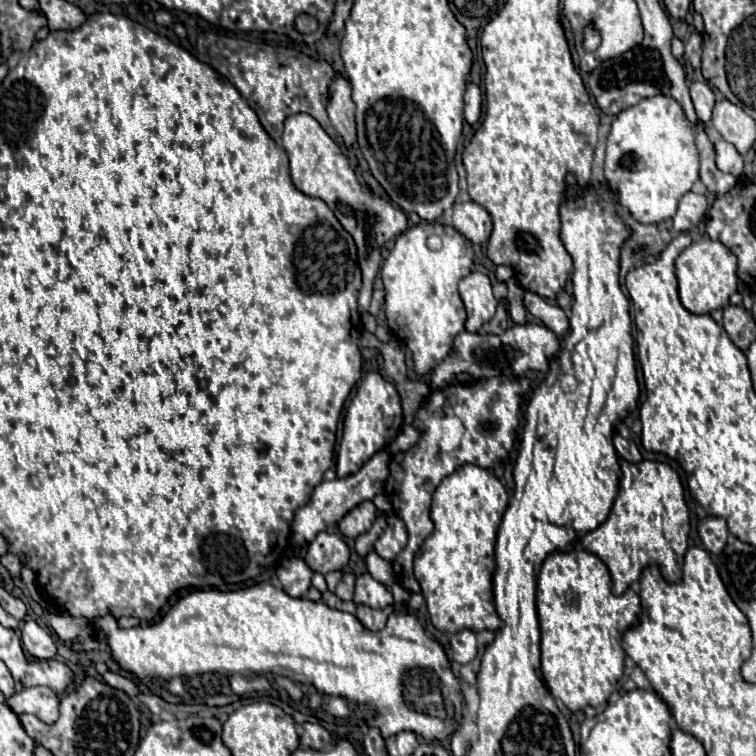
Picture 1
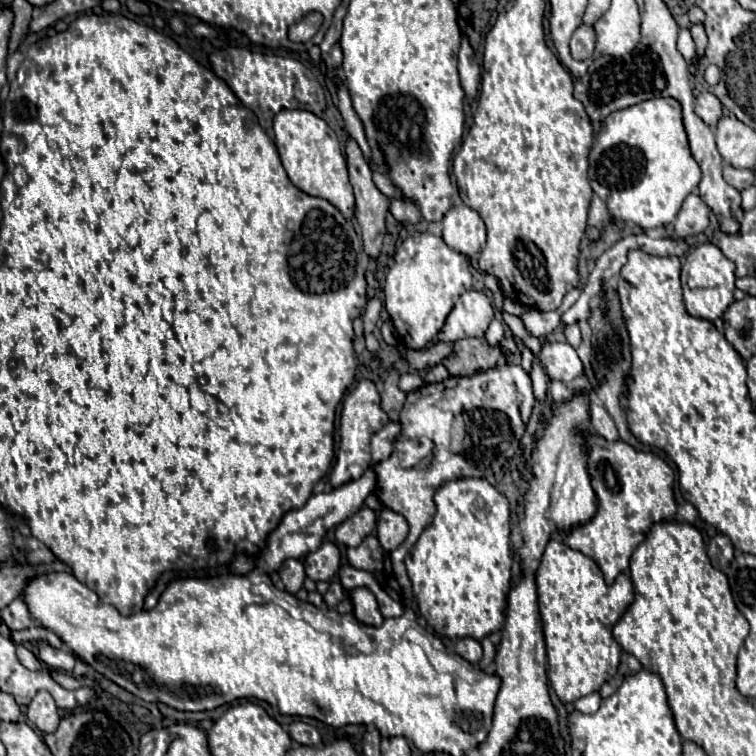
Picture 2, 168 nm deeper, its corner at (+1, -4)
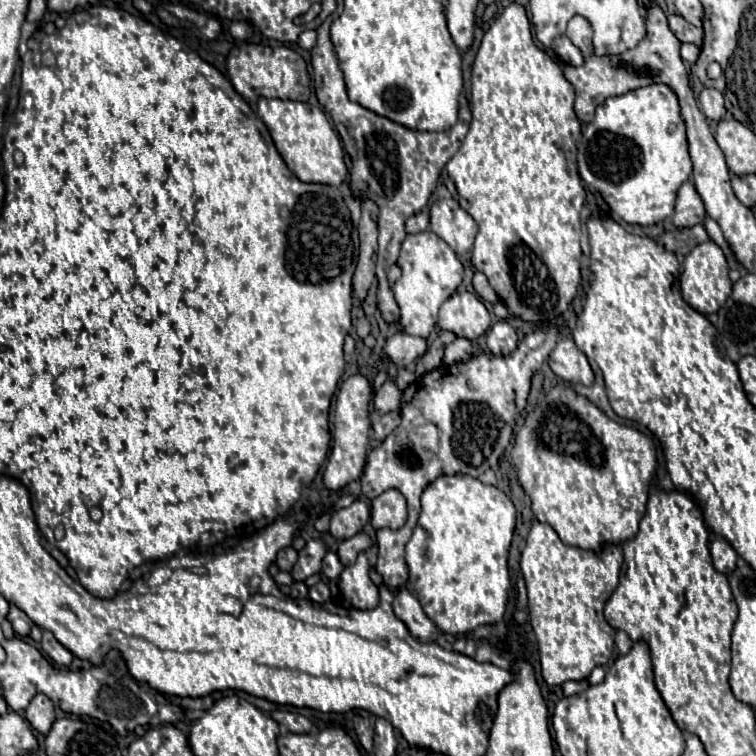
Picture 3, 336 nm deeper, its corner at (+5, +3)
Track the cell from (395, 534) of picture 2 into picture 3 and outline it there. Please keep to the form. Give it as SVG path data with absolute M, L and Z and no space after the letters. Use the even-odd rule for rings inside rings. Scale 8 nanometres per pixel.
M391 488L371 500L371 526L379 528L401 528L407 520L405 496Z

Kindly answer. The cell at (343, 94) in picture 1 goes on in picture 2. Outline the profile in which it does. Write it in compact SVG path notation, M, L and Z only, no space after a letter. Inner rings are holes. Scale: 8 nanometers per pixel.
M347 137L345 141L345 159L349 165L349 179L355 191L355 217L361 225L361 239L363 239L363 249L367 255L371 257L379 257L381 251L381 243L383 243L383 235L385 235L385 213L389 211L389 199L373 185L371 181L371 171L367 161L361 155L361 149L357 145L357 141L353 141L353 137Z

